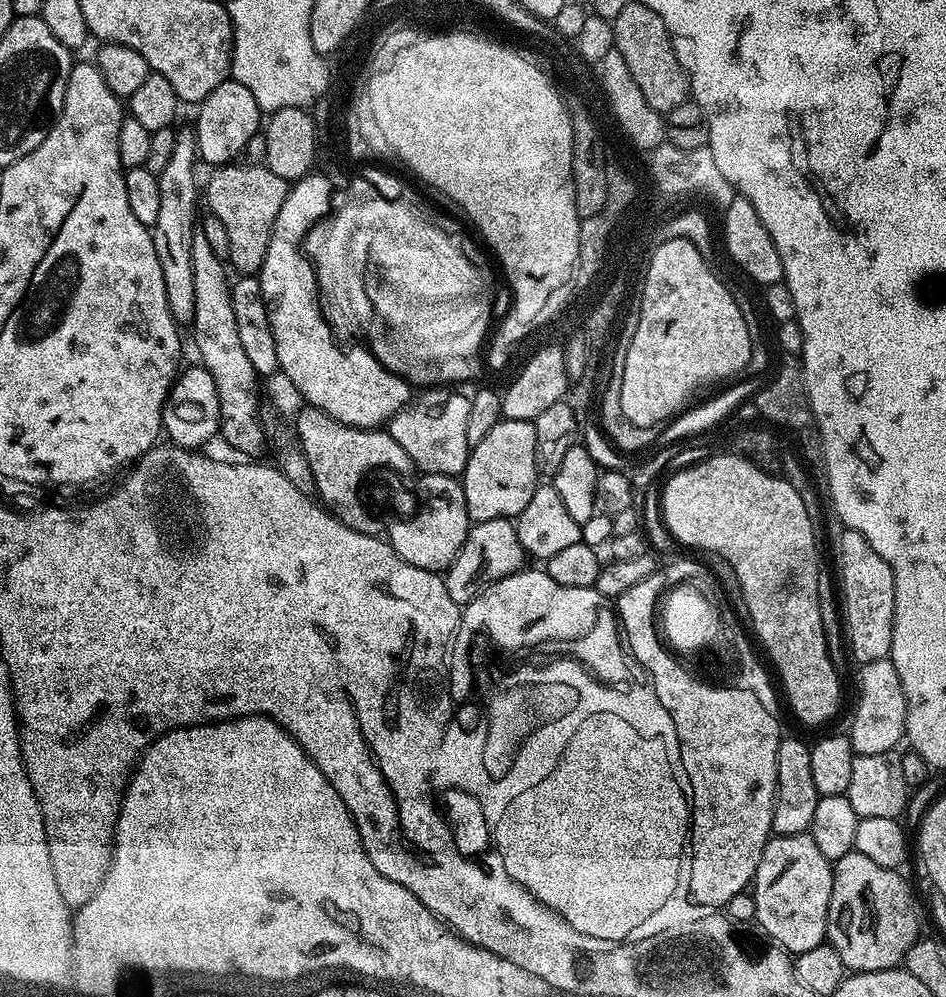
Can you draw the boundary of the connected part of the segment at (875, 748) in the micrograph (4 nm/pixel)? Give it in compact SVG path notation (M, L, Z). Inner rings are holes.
M889 658L861 664L858 671L860 671L860 697L856 700L856 713L852 716L852 732L850 731L852 751L857 756L893 751L897 747L896 743L905 739L904 727L908 709L898 670L894 670L894 662Z

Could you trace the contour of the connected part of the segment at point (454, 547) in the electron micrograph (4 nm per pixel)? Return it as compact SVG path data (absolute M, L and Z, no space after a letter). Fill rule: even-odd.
M424 474L419 478L421 480L414 484L418 507L407 518L393 523L386 533L386 539L403 560L410 562L410 566L443 574L454 558L458 558L458 550L462 550L468 537L470 521L464 485L457 477L446 474Z

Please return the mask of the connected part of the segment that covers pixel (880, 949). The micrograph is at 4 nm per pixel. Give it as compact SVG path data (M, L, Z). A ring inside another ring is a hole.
M855 850L834 861L826 940L838 950L845 969L877 972L903 965L910 946L921 939L916 900L900 874Z

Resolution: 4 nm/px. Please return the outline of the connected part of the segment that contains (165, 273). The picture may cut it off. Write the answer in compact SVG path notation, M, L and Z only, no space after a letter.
M191 127L180 128L176 133L173 154L166 168L157 175L159 187L159 213L150 227L154 254L162 266L162 282L166 282L166 302L177 325L191 325L194 318L194 266L190 262L192 227L198 223L196 216L196 164L198 153L196 138Z

